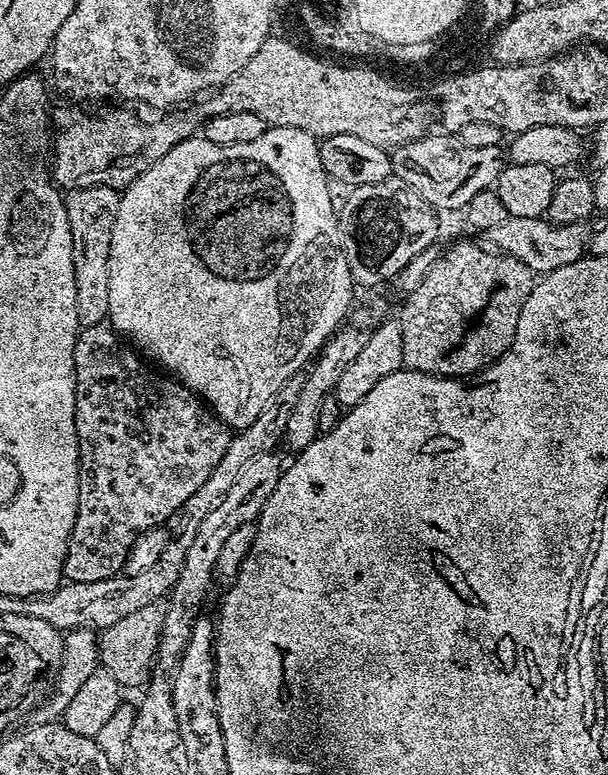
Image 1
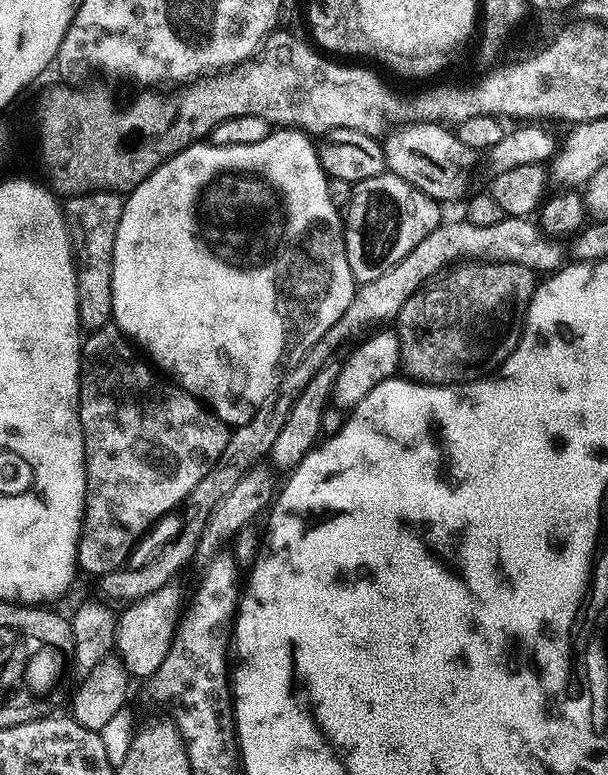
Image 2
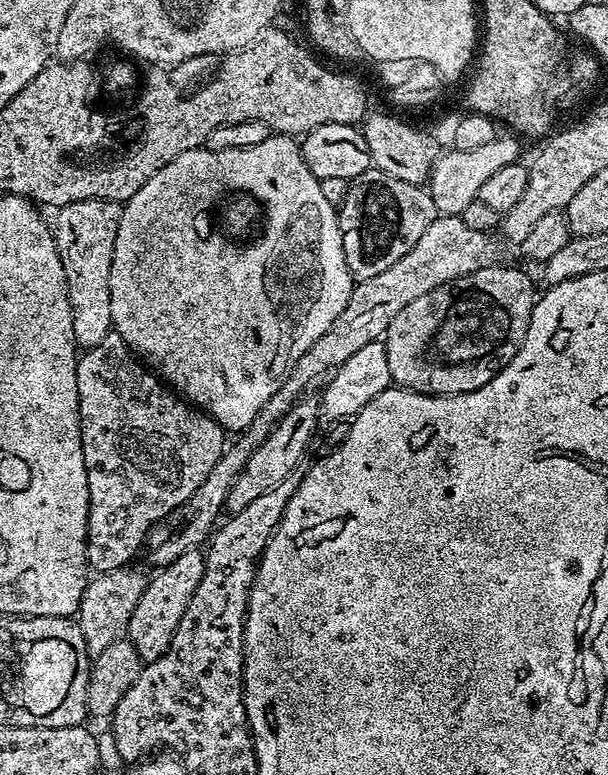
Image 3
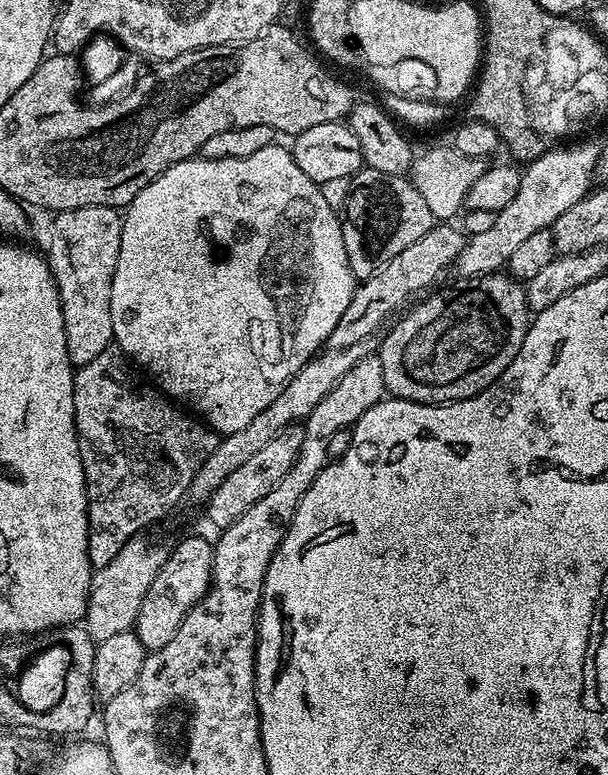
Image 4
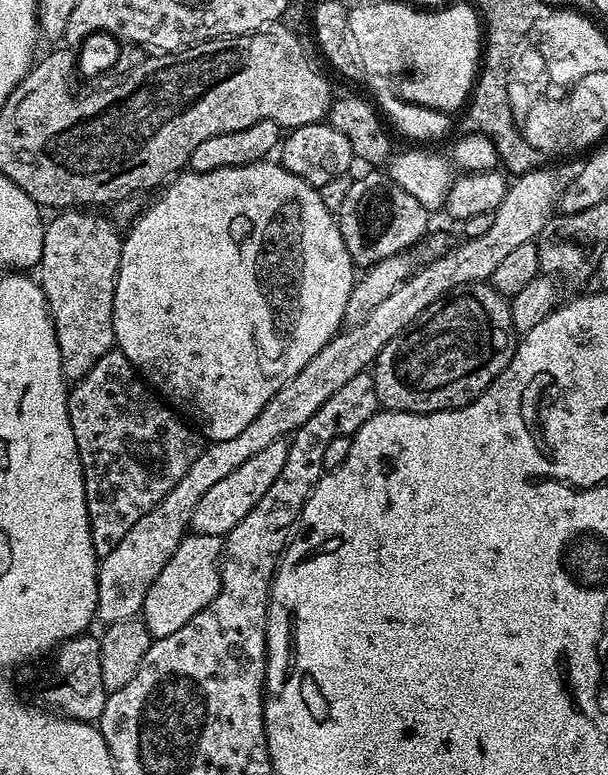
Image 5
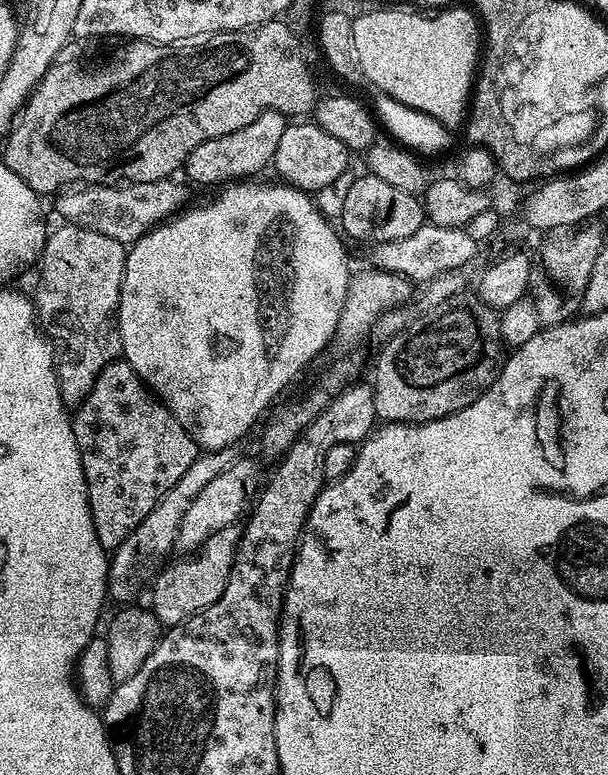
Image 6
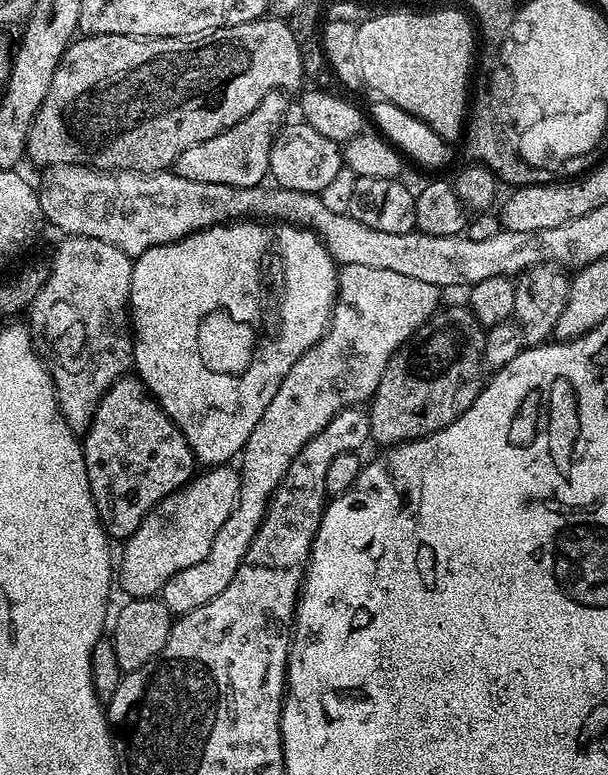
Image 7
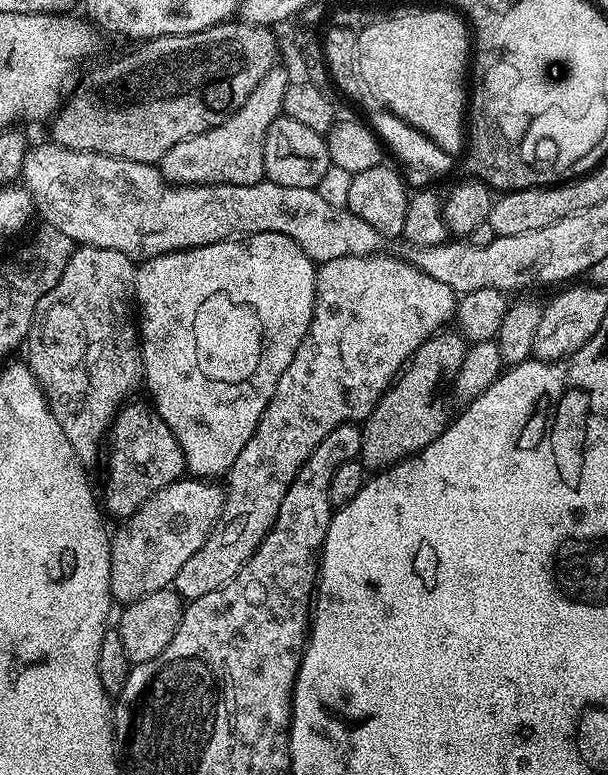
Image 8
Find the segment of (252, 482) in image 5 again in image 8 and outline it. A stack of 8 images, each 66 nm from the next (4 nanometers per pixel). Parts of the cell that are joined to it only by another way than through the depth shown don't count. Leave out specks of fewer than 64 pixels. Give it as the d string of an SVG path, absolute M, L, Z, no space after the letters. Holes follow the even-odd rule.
M181 478L162 486L111 537L110 590L117 605L127 606L169 587L189 558L194 558L224 509L225 489L208 478Z

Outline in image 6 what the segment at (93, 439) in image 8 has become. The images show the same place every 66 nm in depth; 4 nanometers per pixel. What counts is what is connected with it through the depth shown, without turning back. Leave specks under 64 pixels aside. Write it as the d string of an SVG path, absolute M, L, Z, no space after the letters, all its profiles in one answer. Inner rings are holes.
M67 222L59 225L61 228L53 227L48 233L48 239L44 241L44 250L40 253L38 269L40 268L40 281L37 282L36 296L34 295L34 307L36 309L37 321L48 337L48 343L52 345L52 355L56 357L56 379L60 381L60 393L65 405L79 406L87 398L88 392L94 386L98 374L106 370L108 364L121 359L122 347L120 344L120 327L116 324L116 311L120 305L120 291L122 290L122 278L124 277L124 257L126 255L125 245L118 243L114 238L106 238L106 234L98 234L98 230L83 228L77 224Z

